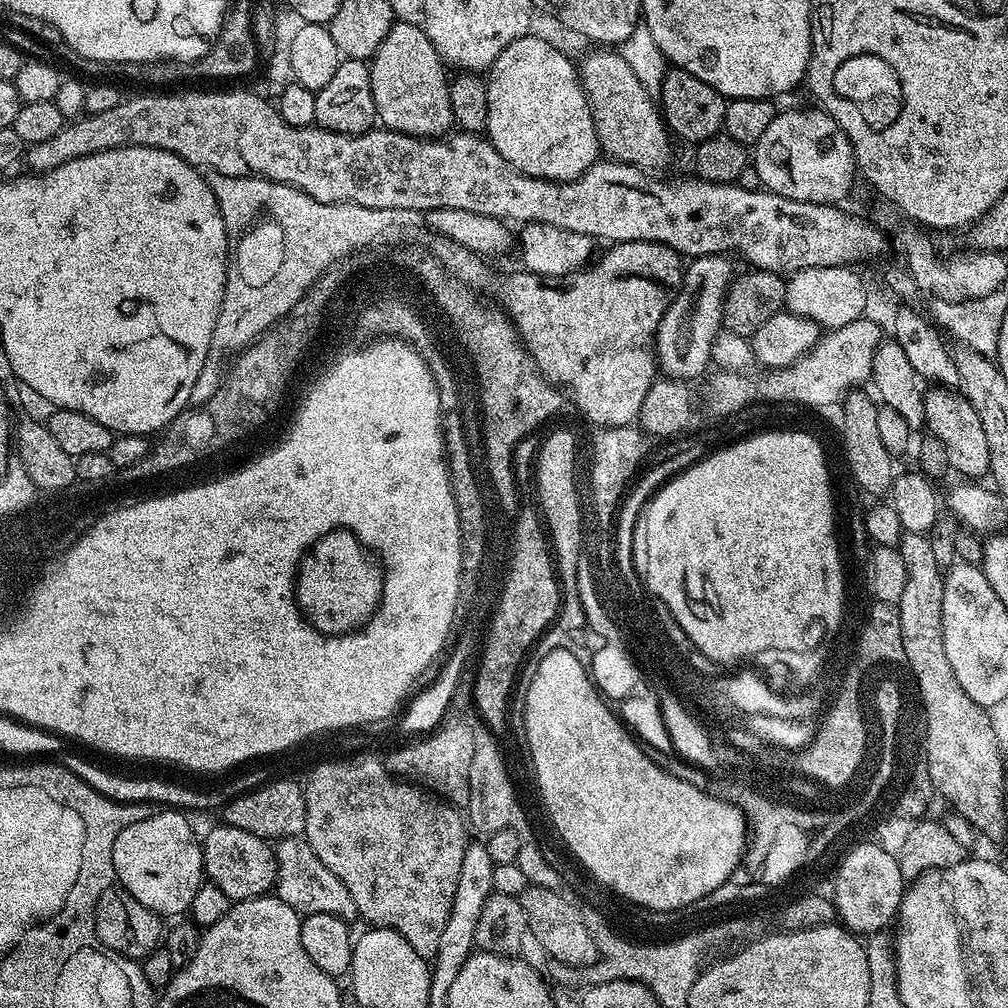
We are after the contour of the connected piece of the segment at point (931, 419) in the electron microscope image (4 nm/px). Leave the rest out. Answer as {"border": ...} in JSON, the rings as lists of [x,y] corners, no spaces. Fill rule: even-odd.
{"border":[[[932,386],[929,389],[924,392],[924,423],[927,431],[936,436],[942,446],[946,446],[946,454],[950,454],[951,471],[961,472],[964,478],[987,477],[990,446],[986,446],[986,430],[982,430],[982,422],[974,406],[970,406],[968,399],[951,387]]]}

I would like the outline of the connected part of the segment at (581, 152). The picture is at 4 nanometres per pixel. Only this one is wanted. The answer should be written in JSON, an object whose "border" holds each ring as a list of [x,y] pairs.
{"border":[[[530,35],[523,36],[514,42],[510,42],[510,46],[506,46],[506,50],[502,50],[502,54],[498,54],[498,58],[492,63],[492,67],[487,73],[486,83],[488,85],[488,127],[486,136],[487,139],[492,141],[492,144],[498,150],[498,154],[502,154],[502,158],[506,158],[506,162],[511,164],[513,168],[525,172],[528,176],[536,176],[539,180],[563,182],[565,180],[577,180],[590,165],[597,163],[602,149],[598,142],[598,134],[594,130],[594,118],[590,114],[590,106],[584,93],[584,87],[580,85],[577,65],[567,54],[560,53],[549,43],[542,42],[539,38]]]}

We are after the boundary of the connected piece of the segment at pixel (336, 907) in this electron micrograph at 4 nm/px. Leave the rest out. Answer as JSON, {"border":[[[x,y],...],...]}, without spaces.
{"border":[[[287,836],[285,840],[279,841],[275,845],[275,849],[276,887],[274,892],[282,902],[286,902],[295,912],[301,914],[310,912],[314,914],[334,914],[346,921],[351,921],[357,915],[354,898],[350,898],[350,890],[346,890],[346,886],[342,886],[342,882],[338,882],[338,878],[334,878],[334,874],[330,874],[330,870],[326,870],[326,866],[322,866],[318,854],[314,854],[314,850],[308,845],[307,840],[299,836]]]}

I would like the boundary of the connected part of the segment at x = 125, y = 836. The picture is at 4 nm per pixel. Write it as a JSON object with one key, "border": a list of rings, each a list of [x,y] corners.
{"border":[[[156,810],[152,815],[142,818],[142,822],[134,822],[130,826],[126,826],[126,830],[122,830],[122,834],[118,834],[118,838],[114,838],[114,850],[112,851],[112,861],[114,862],[114,870],[116,871],[116,880],[119,887],[124,888],[130,894],[134,894],[134,898],[138,898],[138,902],[142,902],[142,906],[149,908],[151,912],[155,912],[161,918],[167,916],[176,916],[172,918],[180,918],[180,916],[191,909],[194,902],[194,894],[198,894],[202,881],[205,879],[204,874],[204,849],[201,841],[198,839],[198,832],[192,829],[192,824],[187,820],[185,813],[180,810]]]}

